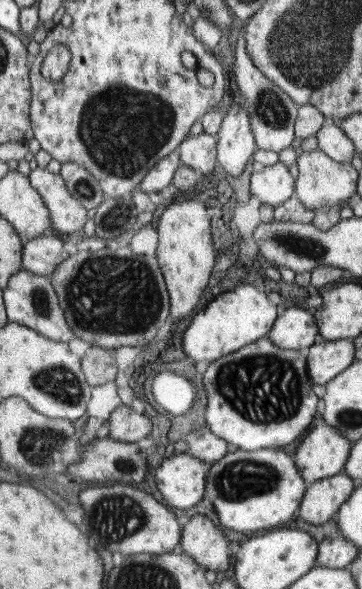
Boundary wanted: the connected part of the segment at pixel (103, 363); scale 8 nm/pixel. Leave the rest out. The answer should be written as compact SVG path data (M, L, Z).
M91 345L80 358L82 370L91 387L114 381L117 377L117 351Z

